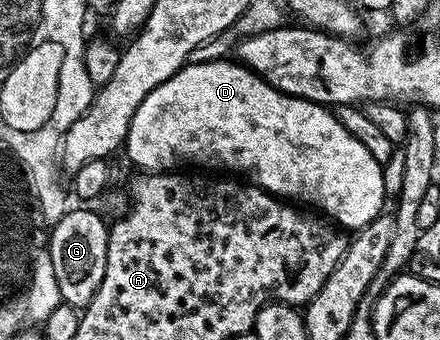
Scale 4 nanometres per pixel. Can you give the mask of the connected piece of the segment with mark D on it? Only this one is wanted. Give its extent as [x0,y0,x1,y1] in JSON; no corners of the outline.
[125,60,385,232]

